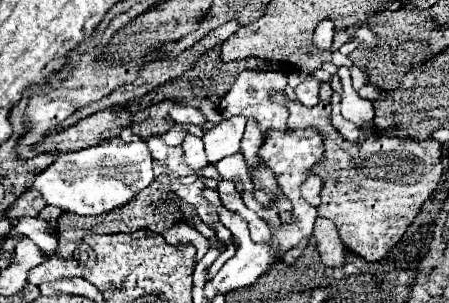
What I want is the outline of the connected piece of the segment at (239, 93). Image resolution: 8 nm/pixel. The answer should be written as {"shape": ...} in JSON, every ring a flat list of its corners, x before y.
{"shape":[[244,70,238,74,236,82,232,84,232,88,220,98,218,110,222,116,232,116,232,114,244,114,246,118,254,118,258,122,260,132,266,136,270,130,280,130,286,132,286,120,288,120,288,112,284,106,278,106,274,102,268,100,268,92,270,90,284,90,288,85,287,74,283,71,256,71]]}

